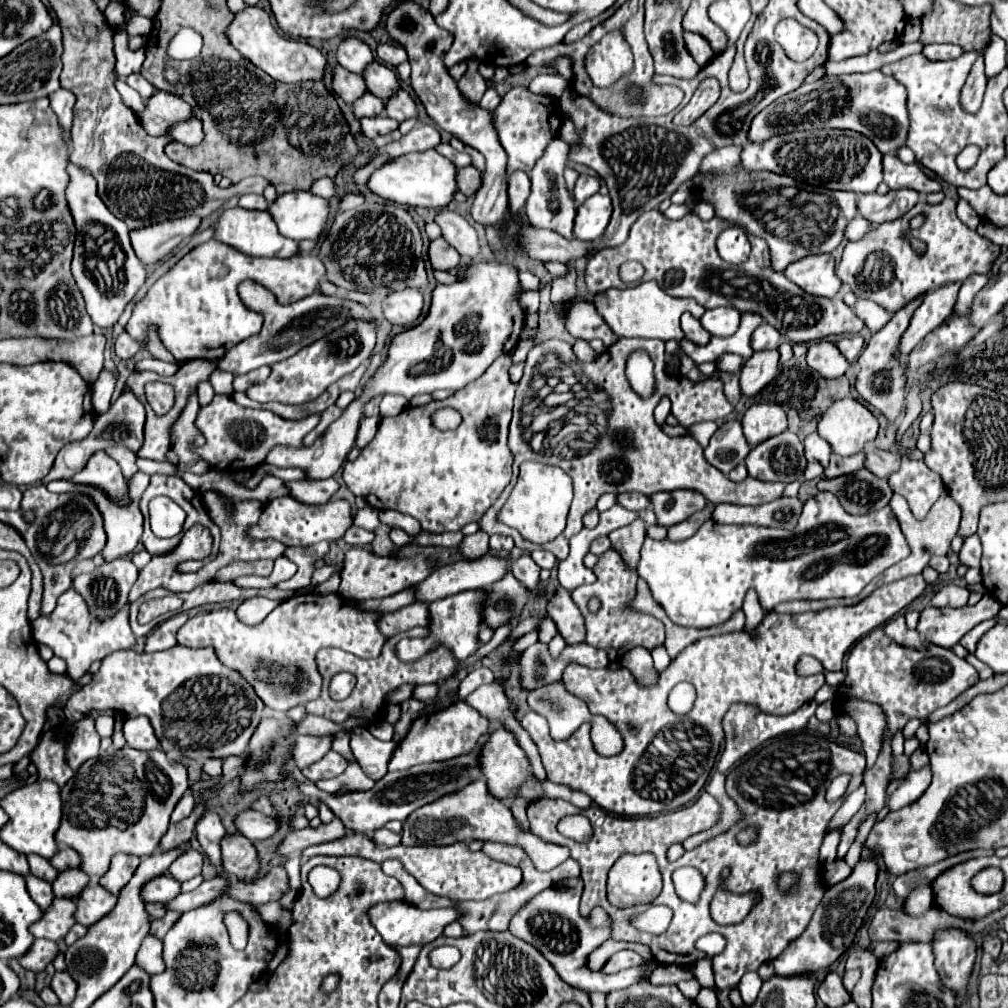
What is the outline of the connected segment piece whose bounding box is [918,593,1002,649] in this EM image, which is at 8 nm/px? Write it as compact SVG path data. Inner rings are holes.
M984 595L974 607L966 605L960 609L946 607L926 607L920 615L918 633L924 641L940 647L952 647L956 645L972 627L986 619L994 619L1000 611L1000 603L992 595Z

